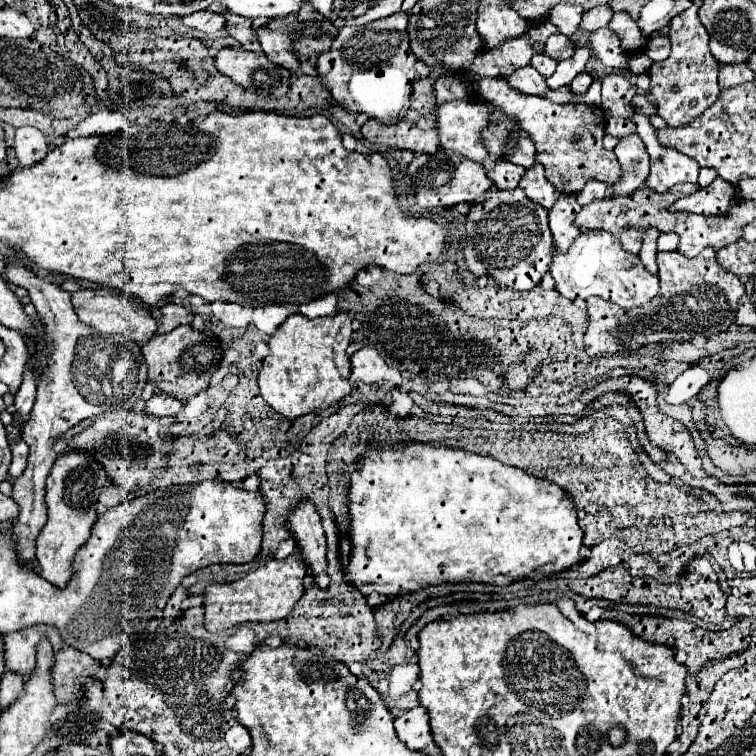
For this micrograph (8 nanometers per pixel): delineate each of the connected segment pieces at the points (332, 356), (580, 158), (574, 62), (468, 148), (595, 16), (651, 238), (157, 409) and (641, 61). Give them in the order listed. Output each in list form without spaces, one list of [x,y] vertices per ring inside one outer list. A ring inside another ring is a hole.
[[[292,314],[268,340],[270,354],[262,360],[262,370],[258,376],[258,388],[268,406],[272,406],[282,416],[294,420],[298,416],[310,414],[318,408],[328,408],[330,404],[340,402],[350,394],[350,360],[346,354],[348,344],[352,342],[352,320],[348,314],[324,316],[324,318],[306,318],[302,314]]]
[[[480,78],[478,94],[518,120],[522,130],[528,132],[536,146],[536,160],[544,166],[546,180],[558,192],[578,194],[588,180],[600,180],[608,186],[618,184],[618,158],[602,146],[604,116],[600,108],[588,104],[554,104],[548,98],[510,90],[504,78]],[[572,136],[578,136],[578,140],[572,140]]]
[[[588,46],[576,48],[576,52],[574,52],[570,58],[558,62],[556,72],[546,80],[548,86],[550,86],[552,90],[556,90],[556,88],[560,88],[560,86],[568,86],[568,84],[574,80],[576,74],[584,72],[584,66],[586,66],[586,62],[588,62],[590,56],[592,56],[592,50],[590,50]]]
[[[454,100],[448,104],[440,104],[438,106],[438,134],[440,134],[440,148],[446,152],[458,152],[474,162],[484,162],[488,158],[486,148],[482,146],[482,138],[478,138],[478,134],[482,132],[482,126],[486,126],[488,116],[490,116],[490,108],[488,104],[478,104],[474,100]]]
[[[604,4],[604,6],[598,6],[598,8],[594,8],[594,10],[590,10],[590,12],[586,12],[584,16],[582,16],[582,24],[580,24],[580,30],[598,30],[598,28],[602,28],[602,26],[608,26],[608,22],[610,22],[610,18],[612,18],[612,8],[608,6],[608,4]]]
[[[646,230],[644,236],[644,244],[640,250],[640,260],[644,264],[644,268],[652,274],[658,274],[658,266],[656,266],[656,238],[658,238],[658,230]]]
[[[156,394],[146,402],[144,414],[152,416],[176,416],[184,408],[184,402],[170,394]]]
[[[644,52],[630,58],[630,70],[634,74],[646,74],[650,70],[650,66],[652,66],[652,60]]]

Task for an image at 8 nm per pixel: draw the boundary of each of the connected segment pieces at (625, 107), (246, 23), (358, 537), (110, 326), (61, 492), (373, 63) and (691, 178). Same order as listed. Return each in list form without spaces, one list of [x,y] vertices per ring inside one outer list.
[[[610,74],[602,80],[602,108],[610,116],[630,118],[630,102],[636,94],[636,86],[624,74]]]
[[[226,14],[226,30],[232,38],[236,38],[240,44],[248,44],[256,38],[254,28],[252,28],[252,20],[244,18],[244,16],[234,16],[234,14]]]
[[[410,444],[410,446],[398,446],[398,448],[368,448],[362,460],[358,460],[356,470],[352,472],[352,486],[350,486],[350,516],[352,516],[352,556],[346,566],[346,578],[364,594],[380,592],[384,596],[398,596],[404,592],[416,592],[420,588],[432,586],[432,584],[444,584],[444,582],[480,582],[480,584],[500,584],[508,586],[512,582],[518,582],[516,578],[526,578],[532,572],[540,574],[558,574],[562,570],[568,570],[580,562],[578,550],[582,548],[582,530],[576,522],[574,514],[574,502],[570,502],[568,494],[554,486],[552,482],[546,482],[542,478],[530,476],[520,468],[510,468],[506,464],[500,464],[494,458],[470,454],[464,450],[450,450],[446,446],[426,446],[426,444]]]
[[[108,288],[74,292],[72,304],[74,304],[74,312],[78,314],[78,318],[84,324],[88,324],[104,334],[120,334],[120,336],[126,336],[134,342],[148,342],[158,330],[158,322],[152,318],[152,314],[140,302],[126,298],[122,294],[114,294]]]
[[[64,452],[56,458],[52,472],[46,480],[46,506],[48,506],[48,522],[38,536],[38,570],[40,576],[46,578],[56,588],[66,588],[74,570],[74,554],[88,542],[92,526],[98,518],[96,502],[106,482],[106,472],[98,462],[94,462],[88,454],[82,452]]]
[[[392,14],[366,26],[342,28],[330,52],[318,58],[318,76],[324,80],[332,98],[350,112],[364,112],[384,124],[396,122],[408,110],[416,56],[410,50],[408,14]]]
[[[636,116],[634,118],[636,126],[638,126],[638,134],[644,140],[648,154],[650,154],[650,176],[646,180],[646,184],[656,190],[656,192],[666,192],[670,190],[674,184],[680,182],[696,182],[698,180],[698,172],[700,166],[694,158],[688,158],[686,154],[674,150],[674,148],[666,148],[658,142],[656,138],[656,130],[652,128],[648,118]]]

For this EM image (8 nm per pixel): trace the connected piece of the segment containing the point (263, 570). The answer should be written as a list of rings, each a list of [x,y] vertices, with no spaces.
[[[298,556],[284,560],[268,560],[258,570],[230,584],[210,584],[204,590],[204,626],[208,632],[228,630],[244,622],[274,622],[282,620],[304,594],[306,562]]]

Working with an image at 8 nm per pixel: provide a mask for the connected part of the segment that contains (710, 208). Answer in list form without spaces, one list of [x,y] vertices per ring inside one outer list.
[[[716,178],[710,186],[700,188],[698,192],[680,198],[676,204],[670,206],[670,210],[686,210],[692,214],[702,214],[702,216],[716,216],[716,214],[726,214],[738,200],[740,200],[740,190],[732,186],[730,182]]]

